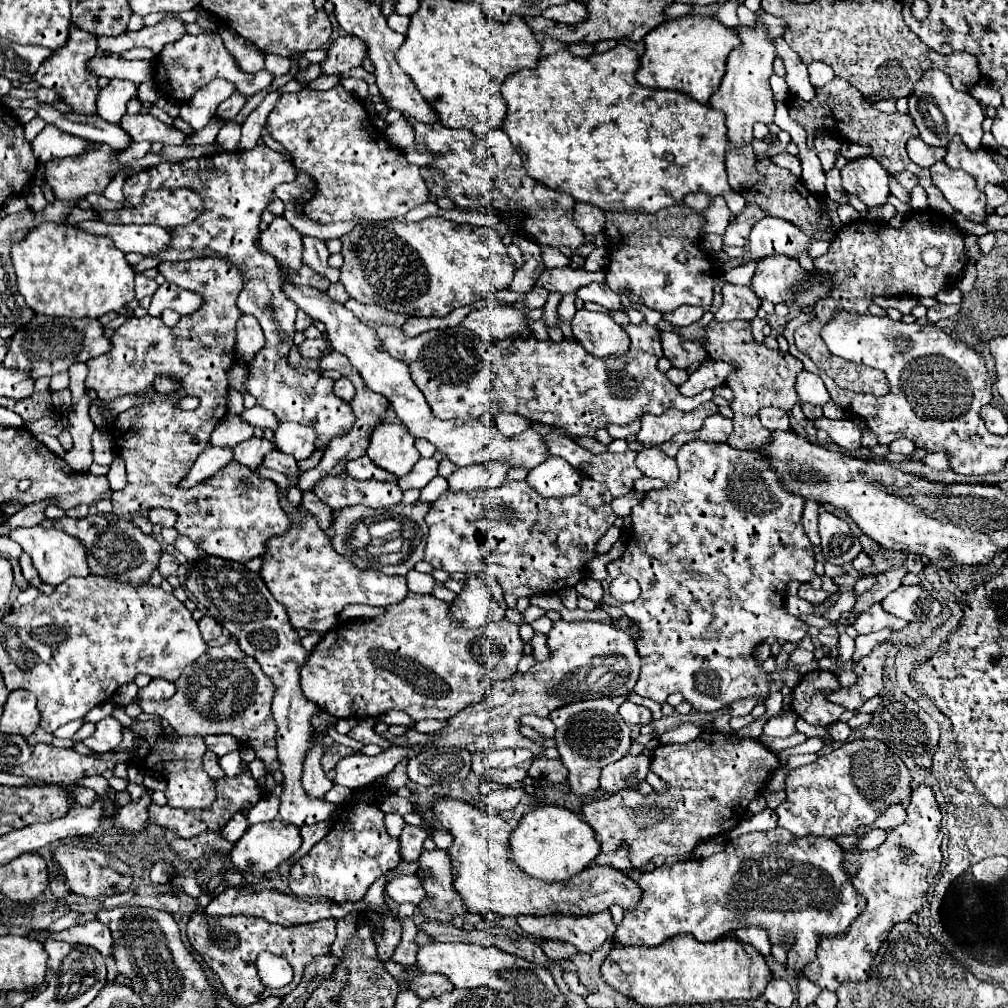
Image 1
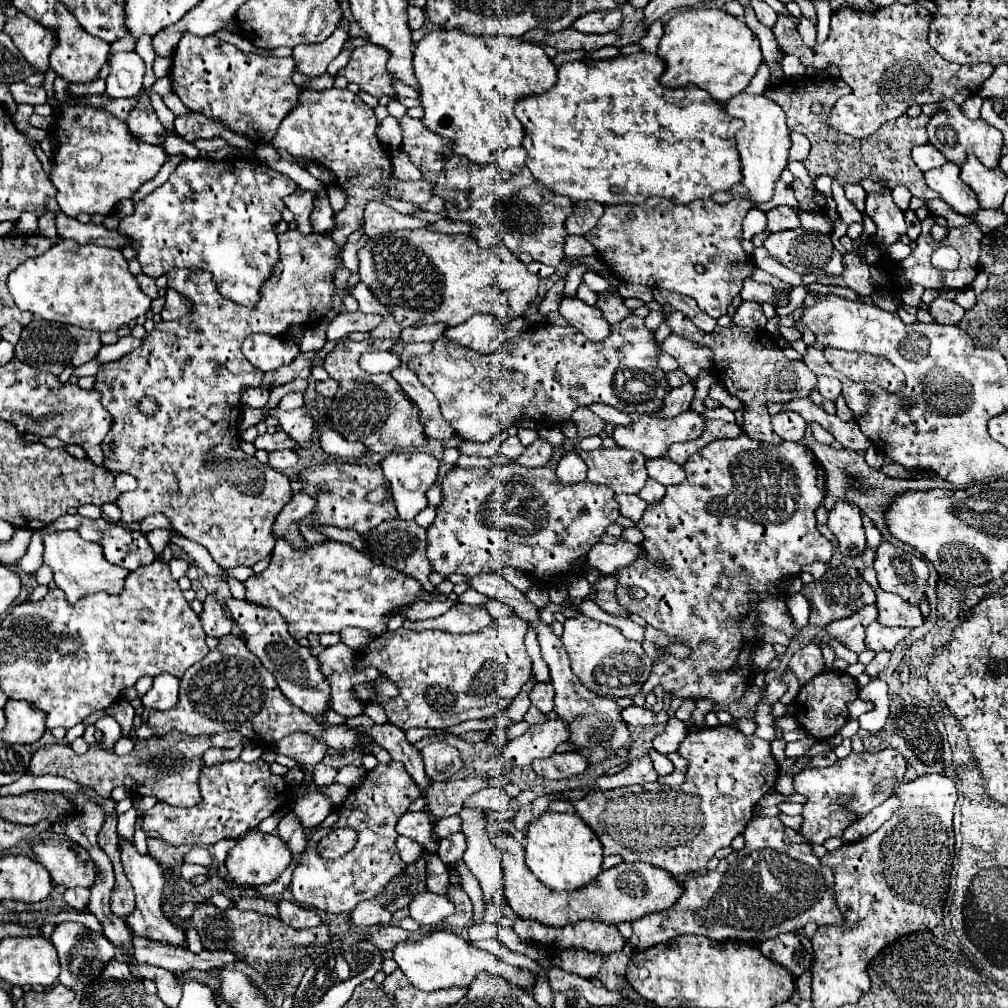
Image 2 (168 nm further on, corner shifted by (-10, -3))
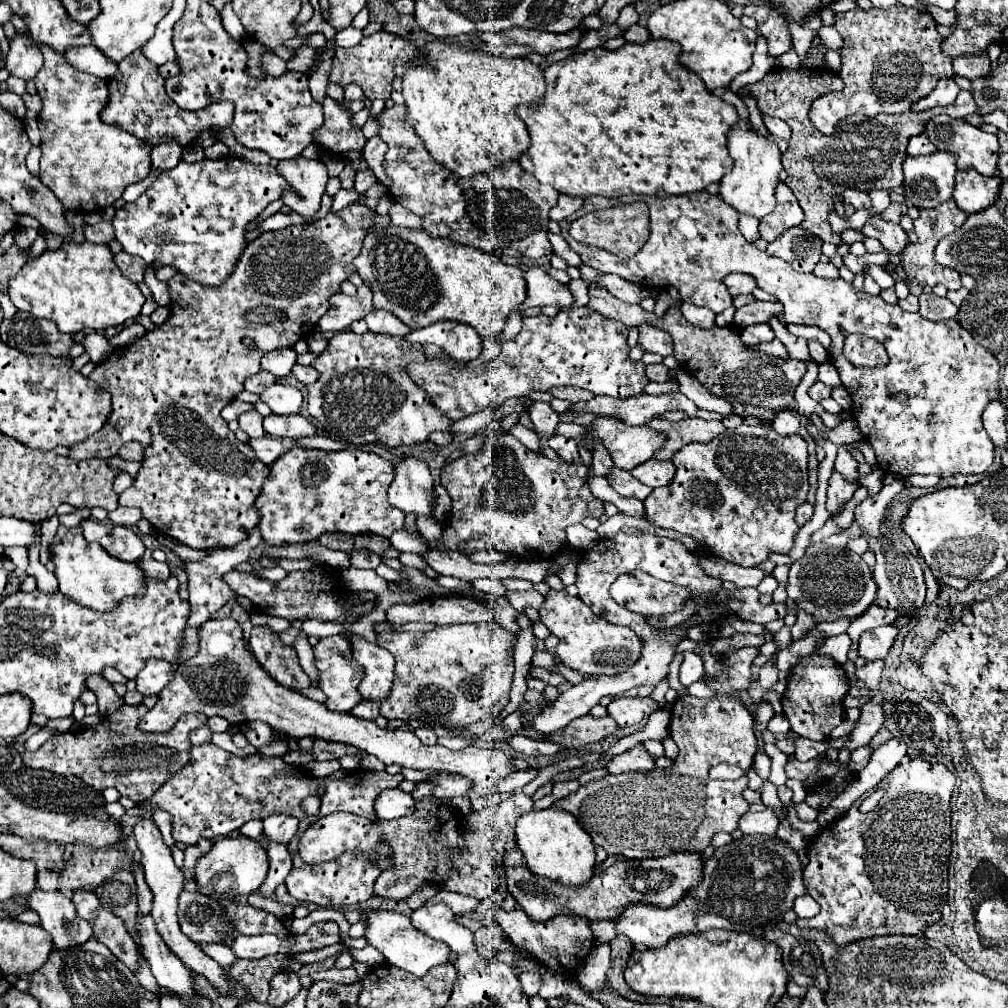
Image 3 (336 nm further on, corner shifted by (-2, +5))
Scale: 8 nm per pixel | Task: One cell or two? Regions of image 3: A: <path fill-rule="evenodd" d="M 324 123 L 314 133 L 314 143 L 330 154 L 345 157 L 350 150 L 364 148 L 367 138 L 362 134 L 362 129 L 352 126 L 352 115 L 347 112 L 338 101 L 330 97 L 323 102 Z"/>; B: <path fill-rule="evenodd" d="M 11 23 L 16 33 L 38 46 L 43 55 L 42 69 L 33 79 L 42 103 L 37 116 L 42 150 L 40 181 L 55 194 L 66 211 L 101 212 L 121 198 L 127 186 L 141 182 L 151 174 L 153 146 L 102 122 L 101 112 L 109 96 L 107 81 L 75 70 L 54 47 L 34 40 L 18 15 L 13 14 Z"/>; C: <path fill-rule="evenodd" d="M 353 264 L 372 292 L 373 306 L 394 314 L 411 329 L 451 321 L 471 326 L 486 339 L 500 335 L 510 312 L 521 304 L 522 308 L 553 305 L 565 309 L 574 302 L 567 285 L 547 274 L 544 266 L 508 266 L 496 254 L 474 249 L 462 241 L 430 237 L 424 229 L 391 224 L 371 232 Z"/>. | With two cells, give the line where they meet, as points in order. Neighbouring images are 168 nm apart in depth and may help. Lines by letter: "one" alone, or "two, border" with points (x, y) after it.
A: one
B: one
C: two, border (521, 266), (521, 275), (526, 285), (526, 297), (522, 303)

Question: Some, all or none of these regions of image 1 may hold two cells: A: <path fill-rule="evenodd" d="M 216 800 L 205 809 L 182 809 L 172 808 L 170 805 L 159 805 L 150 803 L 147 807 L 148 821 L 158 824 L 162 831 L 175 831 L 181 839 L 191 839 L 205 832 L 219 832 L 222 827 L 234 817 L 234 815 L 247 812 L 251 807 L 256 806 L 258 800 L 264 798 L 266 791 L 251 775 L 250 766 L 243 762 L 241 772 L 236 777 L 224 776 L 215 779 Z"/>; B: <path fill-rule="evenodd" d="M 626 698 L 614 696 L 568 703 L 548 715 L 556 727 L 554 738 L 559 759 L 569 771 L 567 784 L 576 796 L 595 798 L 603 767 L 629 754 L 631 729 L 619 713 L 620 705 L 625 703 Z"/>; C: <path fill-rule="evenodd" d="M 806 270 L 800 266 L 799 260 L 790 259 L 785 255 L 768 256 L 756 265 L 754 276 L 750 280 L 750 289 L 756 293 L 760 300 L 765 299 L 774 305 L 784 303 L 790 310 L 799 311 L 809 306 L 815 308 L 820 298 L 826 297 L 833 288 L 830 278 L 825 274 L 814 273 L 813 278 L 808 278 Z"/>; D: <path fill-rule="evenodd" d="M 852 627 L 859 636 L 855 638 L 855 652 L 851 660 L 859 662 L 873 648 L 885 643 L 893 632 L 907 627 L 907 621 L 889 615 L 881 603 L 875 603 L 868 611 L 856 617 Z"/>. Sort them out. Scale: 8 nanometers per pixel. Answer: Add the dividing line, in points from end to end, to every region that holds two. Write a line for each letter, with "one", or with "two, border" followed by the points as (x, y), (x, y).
A: one
B: one
C: one
D: two, border (892, 632), (889, 628), (882, 628), (873, 632), (859, 634)

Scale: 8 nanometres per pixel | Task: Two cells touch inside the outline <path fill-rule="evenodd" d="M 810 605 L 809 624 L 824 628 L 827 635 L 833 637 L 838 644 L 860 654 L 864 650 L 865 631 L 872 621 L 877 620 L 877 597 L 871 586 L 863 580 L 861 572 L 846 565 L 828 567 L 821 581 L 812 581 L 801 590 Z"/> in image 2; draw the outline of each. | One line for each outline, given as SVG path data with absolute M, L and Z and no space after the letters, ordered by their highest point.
M846 565L828 567L821 581L812 581L811 584L804 585L801 593L810 605L809 624L824 629L832 621L849 617L861 607L877 601L874 589L863 580L861 572Z
M875 603L863 606L851 616L832 621L825 626L826 634L833 637L836 642L838 639L838 644L843 643L846 648L859 655L864 650L866 628L872 621L877 620L877 613Z

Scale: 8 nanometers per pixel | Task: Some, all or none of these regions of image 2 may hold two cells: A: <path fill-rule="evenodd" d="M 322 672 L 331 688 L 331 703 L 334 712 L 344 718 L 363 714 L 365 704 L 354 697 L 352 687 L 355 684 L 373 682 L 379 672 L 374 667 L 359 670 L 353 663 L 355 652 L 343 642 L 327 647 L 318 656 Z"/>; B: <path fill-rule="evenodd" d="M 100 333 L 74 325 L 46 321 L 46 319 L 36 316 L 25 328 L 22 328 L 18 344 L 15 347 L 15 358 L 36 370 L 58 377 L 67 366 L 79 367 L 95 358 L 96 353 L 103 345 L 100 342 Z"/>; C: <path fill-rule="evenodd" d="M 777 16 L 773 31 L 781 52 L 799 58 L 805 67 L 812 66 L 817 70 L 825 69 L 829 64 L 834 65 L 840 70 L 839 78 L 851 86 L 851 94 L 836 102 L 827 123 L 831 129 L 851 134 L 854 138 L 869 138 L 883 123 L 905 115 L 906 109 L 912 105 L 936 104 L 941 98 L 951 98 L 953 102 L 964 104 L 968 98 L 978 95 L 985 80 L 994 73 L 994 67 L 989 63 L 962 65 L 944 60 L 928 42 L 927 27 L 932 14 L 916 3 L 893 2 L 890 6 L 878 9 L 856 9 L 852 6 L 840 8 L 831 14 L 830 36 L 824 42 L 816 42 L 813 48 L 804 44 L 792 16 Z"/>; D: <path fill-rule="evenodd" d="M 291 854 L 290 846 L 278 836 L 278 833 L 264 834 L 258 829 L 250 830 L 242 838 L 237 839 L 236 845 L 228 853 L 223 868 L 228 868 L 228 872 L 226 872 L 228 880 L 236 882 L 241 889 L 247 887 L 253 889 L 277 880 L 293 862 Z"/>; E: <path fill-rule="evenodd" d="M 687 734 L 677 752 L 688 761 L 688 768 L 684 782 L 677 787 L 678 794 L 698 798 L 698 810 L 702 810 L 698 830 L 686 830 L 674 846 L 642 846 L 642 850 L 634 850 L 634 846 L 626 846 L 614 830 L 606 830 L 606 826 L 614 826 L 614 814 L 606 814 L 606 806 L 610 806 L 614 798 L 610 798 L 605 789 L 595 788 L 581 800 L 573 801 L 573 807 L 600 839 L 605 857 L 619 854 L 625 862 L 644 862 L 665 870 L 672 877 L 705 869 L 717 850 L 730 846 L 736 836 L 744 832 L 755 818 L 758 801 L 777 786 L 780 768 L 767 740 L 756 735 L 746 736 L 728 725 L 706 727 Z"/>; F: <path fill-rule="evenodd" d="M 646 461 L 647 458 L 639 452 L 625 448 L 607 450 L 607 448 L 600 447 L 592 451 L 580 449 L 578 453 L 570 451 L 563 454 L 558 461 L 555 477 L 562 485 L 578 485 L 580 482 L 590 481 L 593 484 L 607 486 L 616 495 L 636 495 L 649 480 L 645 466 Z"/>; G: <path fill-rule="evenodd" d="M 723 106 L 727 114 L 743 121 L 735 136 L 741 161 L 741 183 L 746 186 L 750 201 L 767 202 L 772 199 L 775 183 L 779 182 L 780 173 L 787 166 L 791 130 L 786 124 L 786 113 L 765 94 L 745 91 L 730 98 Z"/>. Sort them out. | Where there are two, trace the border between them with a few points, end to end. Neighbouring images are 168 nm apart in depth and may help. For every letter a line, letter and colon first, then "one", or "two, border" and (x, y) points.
A: one
B: one
C: one
D: one
E: one
F: two, border (577, 453), (585, 464), (587, 480)
G: one

